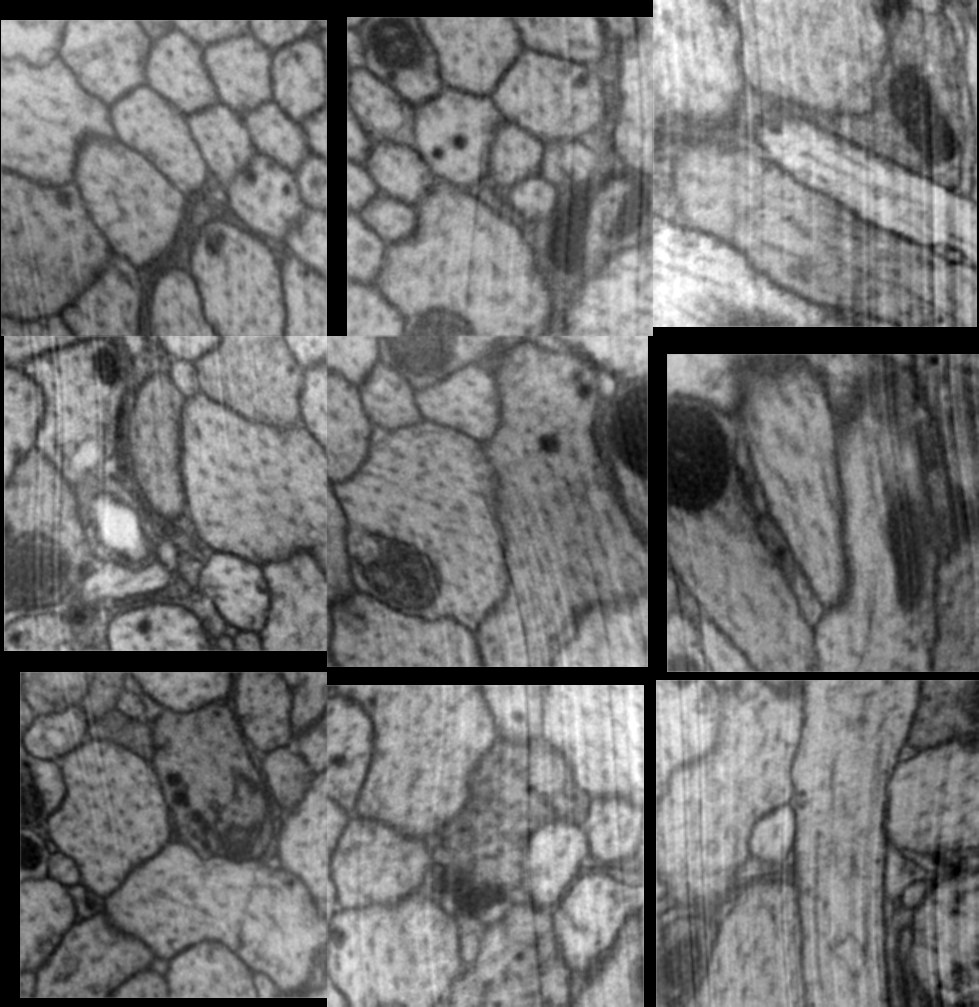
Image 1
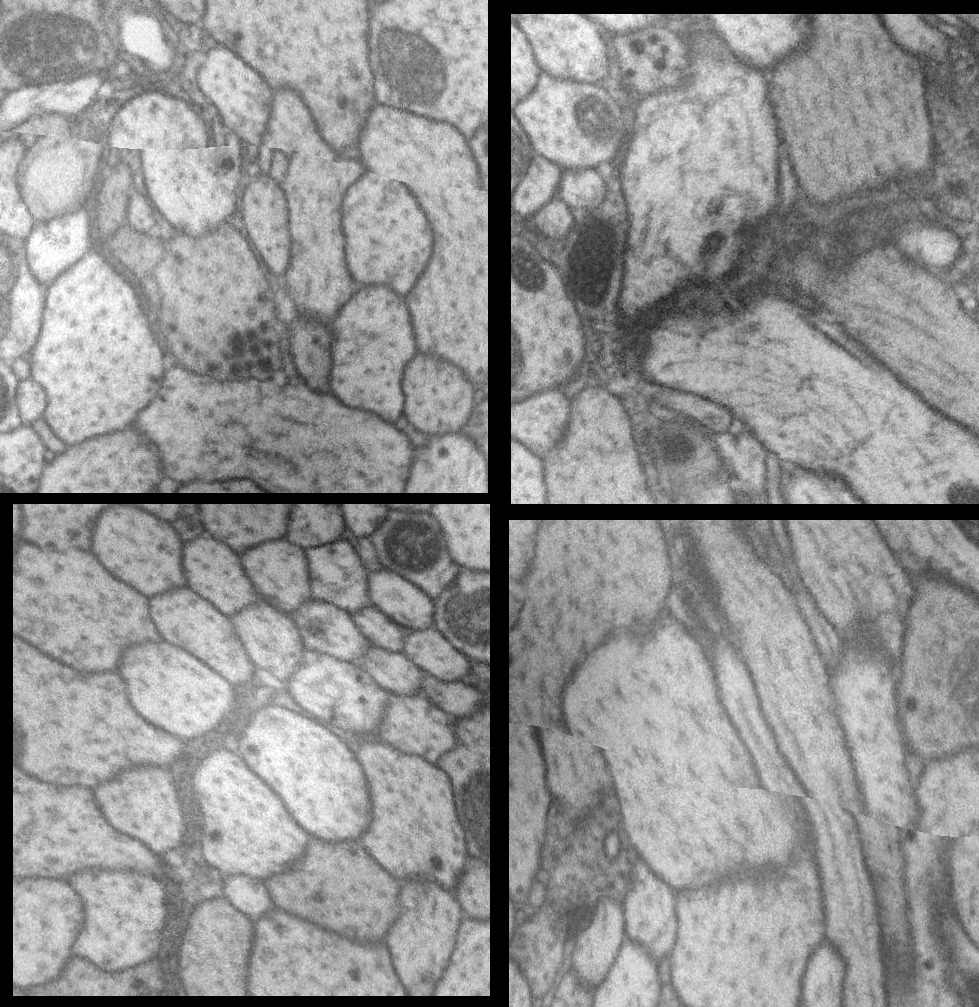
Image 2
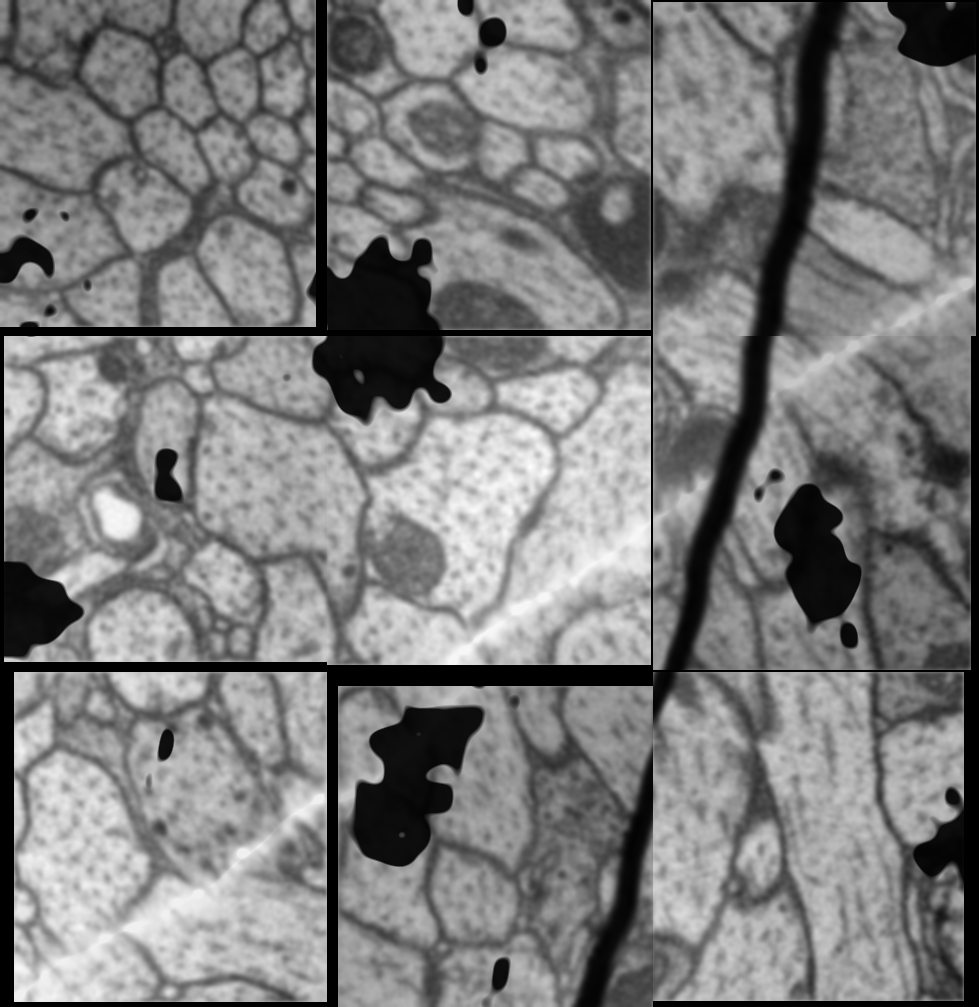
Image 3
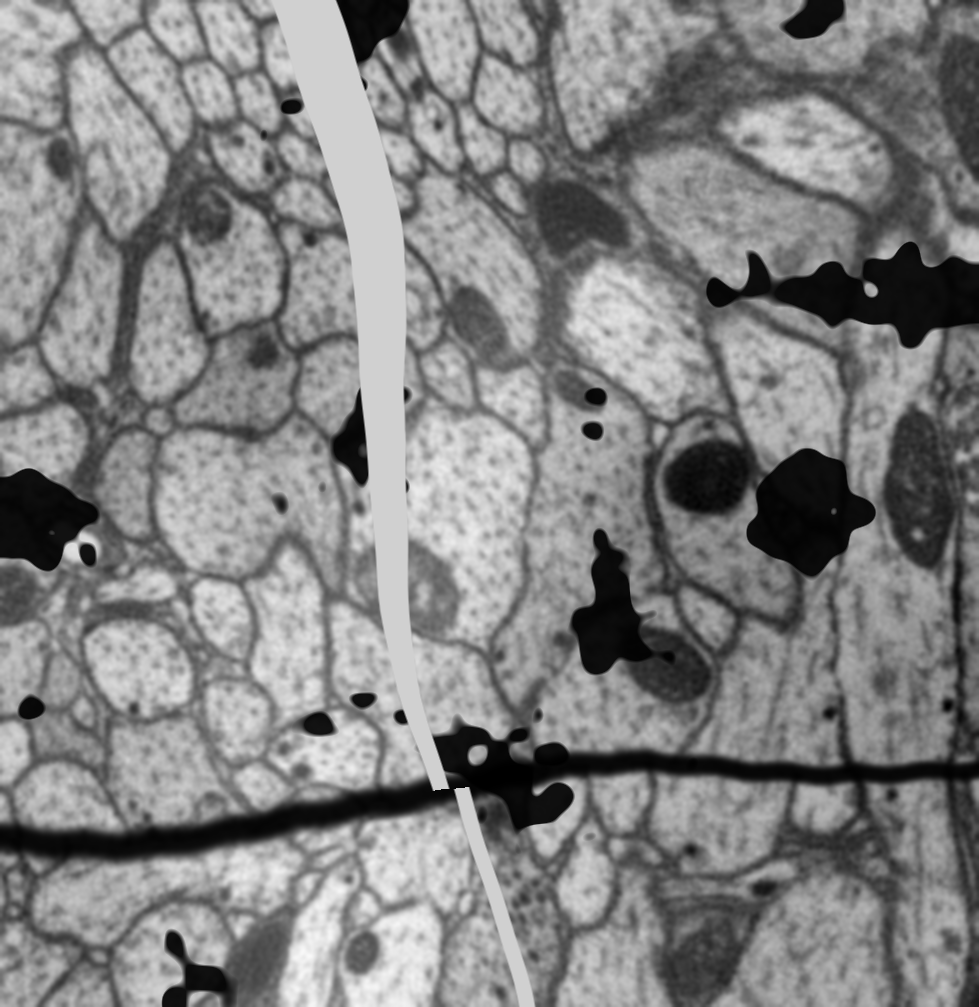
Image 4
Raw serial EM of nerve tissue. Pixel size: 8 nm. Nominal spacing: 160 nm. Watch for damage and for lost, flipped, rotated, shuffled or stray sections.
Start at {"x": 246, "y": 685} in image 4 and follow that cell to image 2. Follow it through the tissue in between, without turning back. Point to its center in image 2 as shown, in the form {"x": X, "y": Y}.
{"x": 264, "y": 205}

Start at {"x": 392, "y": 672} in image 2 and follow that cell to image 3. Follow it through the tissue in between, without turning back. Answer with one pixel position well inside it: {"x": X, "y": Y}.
{"x": 339, "y": 181}

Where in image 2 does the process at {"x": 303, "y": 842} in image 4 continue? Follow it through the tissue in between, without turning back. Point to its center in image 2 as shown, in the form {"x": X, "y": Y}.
{"x": 376, "y": 341}

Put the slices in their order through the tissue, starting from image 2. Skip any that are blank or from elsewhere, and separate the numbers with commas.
2, 3, 1, 4

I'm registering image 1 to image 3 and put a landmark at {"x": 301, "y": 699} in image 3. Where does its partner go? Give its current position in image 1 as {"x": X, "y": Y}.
{"x": 307, "y": 703}

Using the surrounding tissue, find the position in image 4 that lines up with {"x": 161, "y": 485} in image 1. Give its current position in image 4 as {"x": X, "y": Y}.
{"x": 142, "y": 525}

